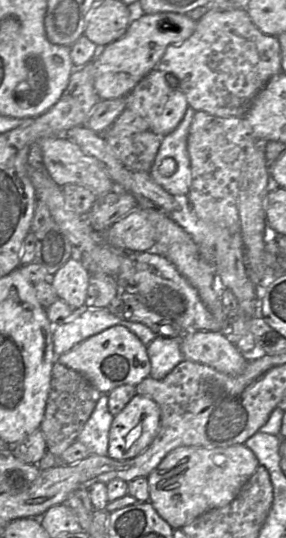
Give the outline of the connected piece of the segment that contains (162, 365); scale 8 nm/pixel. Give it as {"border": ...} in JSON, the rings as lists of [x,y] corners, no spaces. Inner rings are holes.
{"border":[[[157,336],[148,346],[151,363],[150,377],[160,380],[185,360],[180,348],[180,340]]]}

